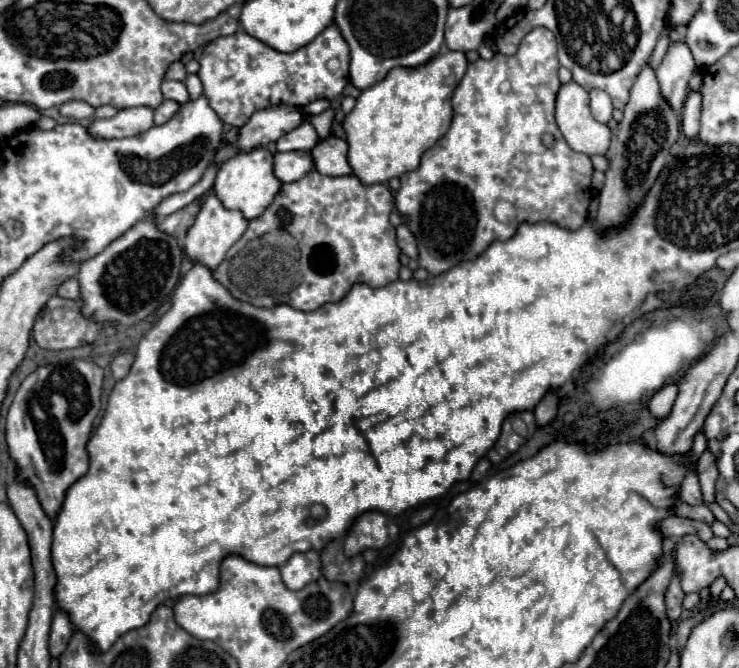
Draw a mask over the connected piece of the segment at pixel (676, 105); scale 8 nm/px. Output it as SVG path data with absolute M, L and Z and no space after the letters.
M672 44L656 70L662 98L670 104L674 112L680 112L688 94L688 80L696 72L694 56L688 44Z

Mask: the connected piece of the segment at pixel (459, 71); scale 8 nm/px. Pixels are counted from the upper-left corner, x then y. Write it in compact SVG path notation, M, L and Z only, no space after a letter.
M446 50L422 66L392 68L388 76L362 90L354 110L344 118L348 140L348 162L362 184L388 182L404 172L416 170L424 150L432 148L452 124L452 92L468 66L464 52Z

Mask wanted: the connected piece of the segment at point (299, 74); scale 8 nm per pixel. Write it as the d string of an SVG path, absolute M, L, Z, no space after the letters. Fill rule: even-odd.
M330 24L310 44L296 52L278 52L254 36L238 30L220 40L212 40L200 58L198 76L204 84L204 96L210 108L228 124L244 126L248 118L264 108L276 104L306 106L314 100L334 100L348 84L350 48L342 38L336 24ZM332 60L340 60L340 66L332 66Z

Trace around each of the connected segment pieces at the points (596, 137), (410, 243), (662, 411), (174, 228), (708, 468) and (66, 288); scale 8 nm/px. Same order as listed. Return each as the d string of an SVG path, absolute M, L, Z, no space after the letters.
M576 82L564 84L556 98L556 122L568 146L586 156L606 154L610 128L594 120L588 108L588 92Z
M400 224L396 228L396 240L398 240L398 248L402 250L402 254L410 256L410 258L418 258L418 248L416 248L416 240L410 234L406 224Z
M668 384L662 390L658 390L650 402L650 412L656 418L664 418L668 416L668 412L672 410L672 404L676 400L676 384Z
M196 200L196 204L190 204L188 208L182 208L180 212L174 212L172 216L166 216L164 220L160 220L160 228L164 228L164 232L172 232L172 236L182 240L192 228L198 208L200 208L200 202Z
M704 450L704 454L698 460L698 478L704 502L712 503L715 501L718 466L716 466L716 456L710 450Z
M76 278L66 280L66 282L58 288L56 294L62 296L62 298L80 298L80 284L78 284L78 280L76 280Z

